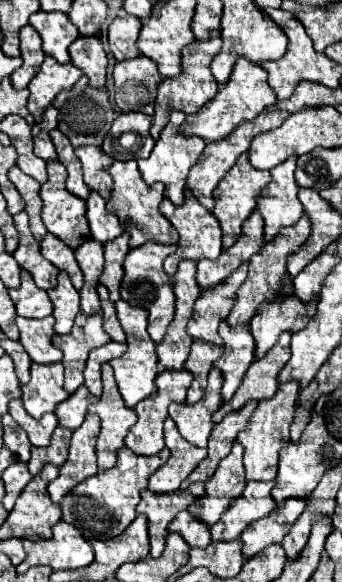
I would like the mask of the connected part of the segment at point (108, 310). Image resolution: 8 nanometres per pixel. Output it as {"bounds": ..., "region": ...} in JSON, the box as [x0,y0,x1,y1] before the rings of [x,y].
{"bounds":[98,285,126,343],"region":[[[98,285],[98,295],[100,295],[100,303],[102,303],[102,313],[104,313],[104,331],[112,337],[112,341],[126,343],[126,335],[120,327],[120,321],[116,317],[116,309],[114,309],[112,301],[108,299],[108,291],[104,285]]]}

